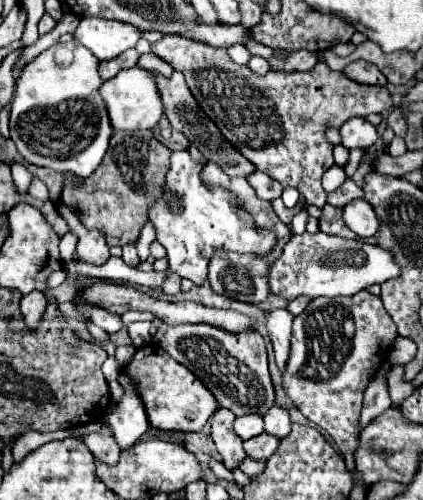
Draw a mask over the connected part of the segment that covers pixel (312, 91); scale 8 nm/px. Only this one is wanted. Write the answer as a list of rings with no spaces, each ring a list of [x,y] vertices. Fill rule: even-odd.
[[[164,35],[158,43],[152,45],[152,53],[164,59],[174,67],[174,71],[184,73],[186,85],[192,91],[194,99],[202,107],[202,111],[214,121],[214,125],[222,131],[222,135],[246,157],[250,159],[258,171],[270,175],[280,181],[284,187],[296,187],[300,195],[304,195],[308,205],[324,207],[326,191],[322,189],[322,175],[326,169],[334,165],[332,149],[334,145],[326,139],[328,127],[340,127],[350,117],[366,117],[370,113],[388,113],[394,109],[392,97],[386,87],[362,85],[348,79],[344,73],[328,69],[326,63],[318,61],[314,69],[306,73],[284,73],[284,71],[268,71],[264,77],[250,71],[250,67],[236,65],[226,49],[210,47],[192,39],[184,39],[180,35]]]

